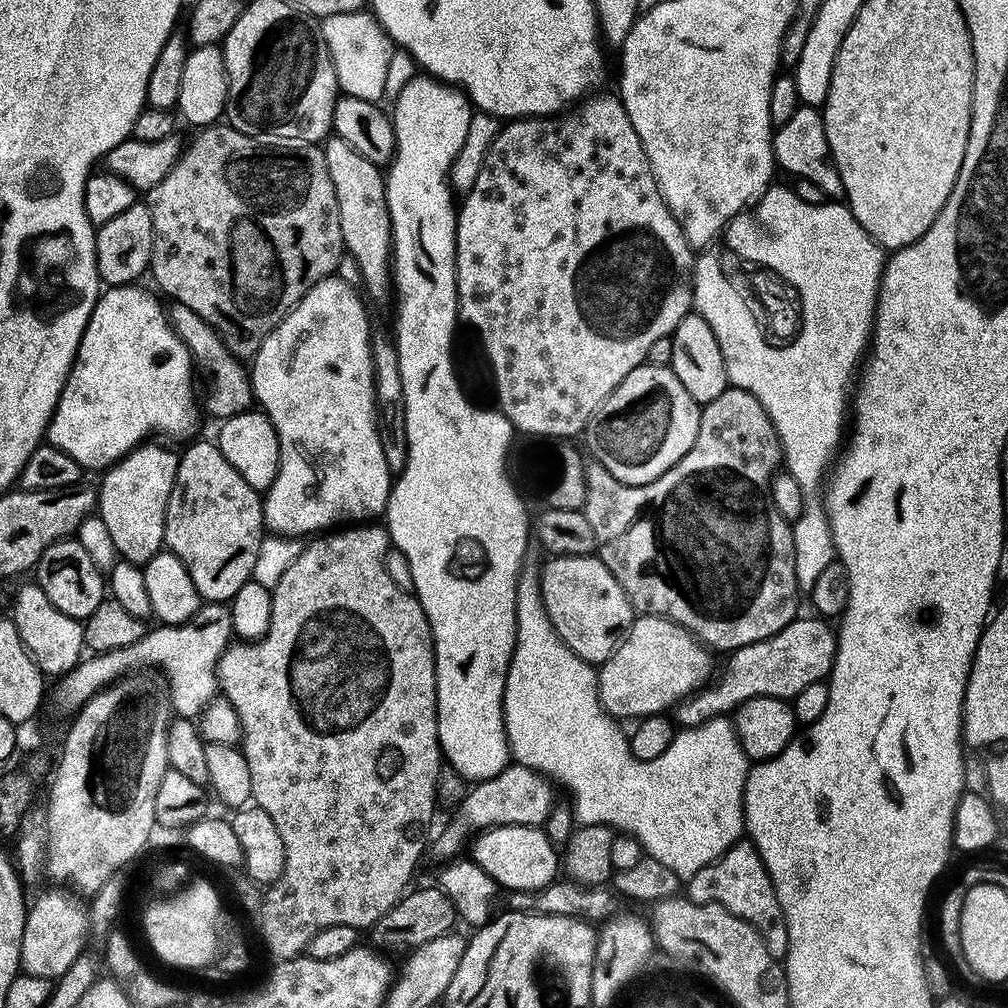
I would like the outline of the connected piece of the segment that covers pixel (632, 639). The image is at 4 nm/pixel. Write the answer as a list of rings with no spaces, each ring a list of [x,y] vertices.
[[[637,615],[611,658],[599,665],[598,703],[613,718],[643,718],[667,713],[697,688],[703,688],[708,683],[714,672],[712,656],[713,653],[695,636],[674,621],[661,616]]]

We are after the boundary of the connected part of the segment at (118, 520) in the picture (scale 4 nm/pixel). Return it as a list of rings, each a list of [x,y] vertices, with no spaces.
[[[145,442],[103,473],[98,483],[98,515],[114,540],[119,559],[145,565],[165,547],[166,506],[174,490],[179,455],[156,442]]]

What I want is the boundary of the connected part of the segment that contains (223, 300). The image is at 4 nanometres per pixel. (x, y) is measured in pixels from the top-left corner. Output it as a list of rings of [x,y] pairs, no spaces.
[[[204,126],[192,141],[187,141],[176,165],[146,194],[150,210],[150,222],[154,222],[154,246],[150,276],[173,301],[196,309],[198,318],[206,318],[210,326],[226,342],[226,346],[236,356],[251,358],[262,346],[262,342],[286,318],[286,314],[304,296],[309,288],[337,271],[339,262],[346,255],[342,225],[338,222],[338,198],[334,194],[334,182],[330,182],[330,170],[326,170],[324,149],[320,144],[264,144],[261,140],[250,138],[238,130],[227,126]]]

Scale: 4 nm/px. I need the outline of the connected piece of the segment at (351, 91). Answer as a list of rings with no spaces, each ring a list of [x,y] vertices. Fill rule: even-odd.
[[[367,11],[330,14],[319,21],[320,37],[326,42],[330,58],[334,62],[336,77],[343,95],[383,101],[384,91],[388,88],[388,71],[392,68],[392,39],[376,23],[374,16]]]

